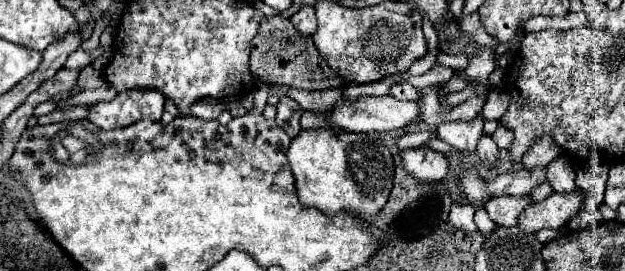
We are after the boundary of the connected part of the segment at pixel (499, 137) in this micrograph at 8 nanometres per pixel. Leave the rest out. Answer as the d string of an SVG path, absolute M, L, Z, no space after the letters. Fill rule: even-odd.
M498 124L496 132L492 134L492 140L498 144L498 148L508 148L514 140L514 132L510 128L506 128L504 124Z

